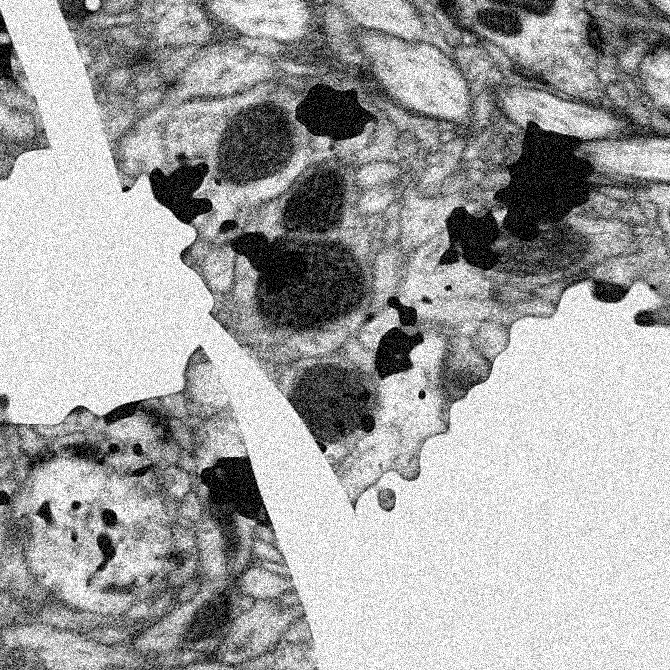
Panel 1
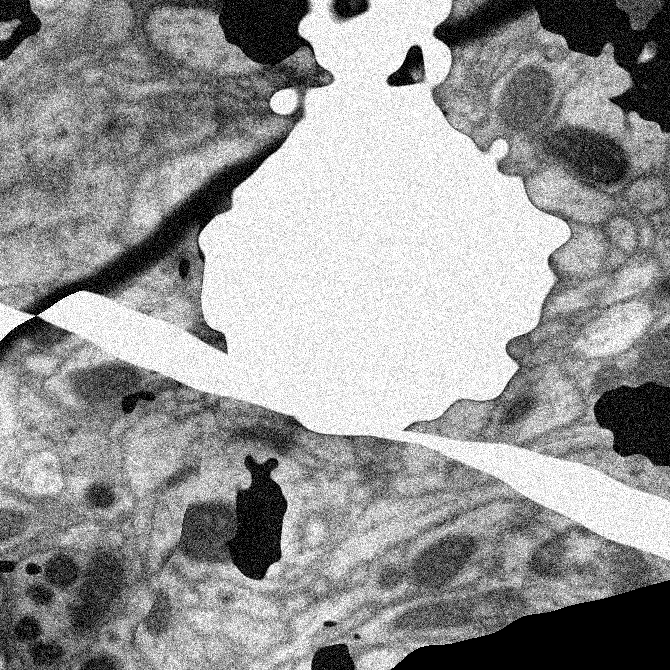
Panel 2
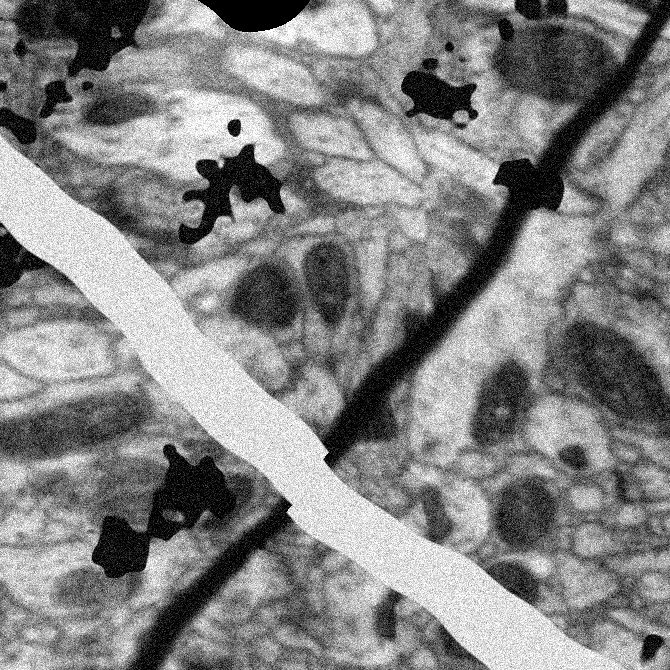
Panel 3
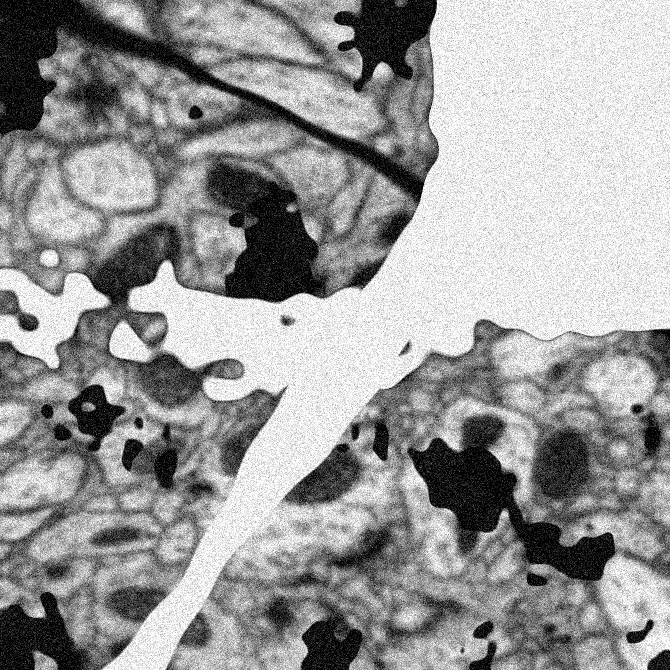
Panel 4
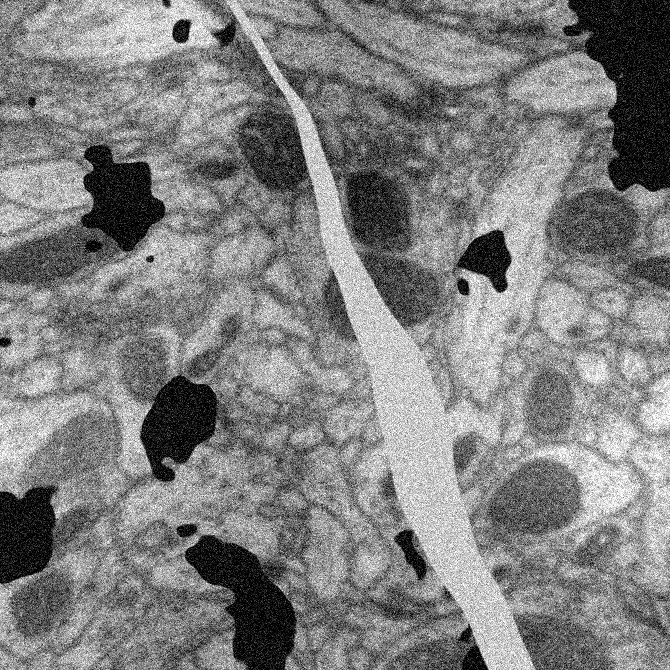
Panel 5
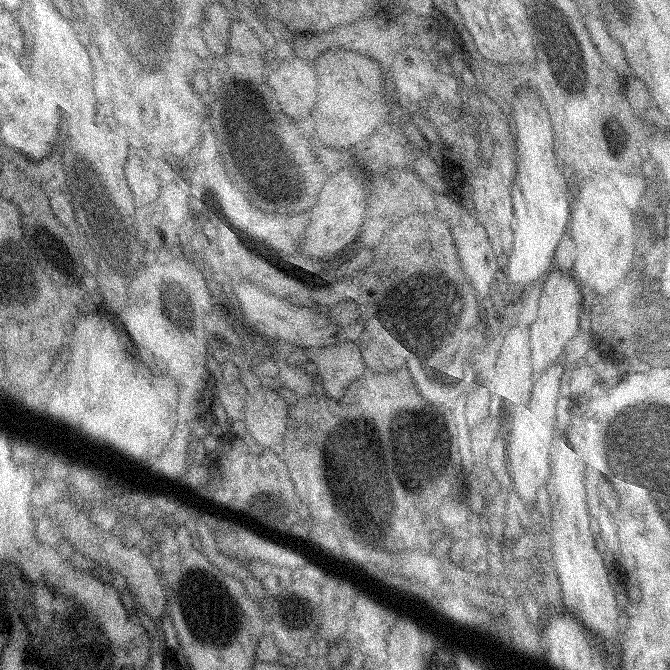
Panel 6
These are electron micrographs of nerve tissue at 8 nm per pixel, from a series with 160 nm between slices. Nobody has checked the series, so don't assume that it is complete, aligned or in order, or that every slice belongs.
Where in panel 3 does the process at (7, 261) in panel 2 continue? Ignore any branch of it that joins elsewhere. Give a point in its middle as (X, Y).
(57, 350)

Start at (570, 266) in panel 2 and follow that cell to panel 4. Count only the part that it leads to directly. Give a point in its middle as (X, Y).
(624, 385)

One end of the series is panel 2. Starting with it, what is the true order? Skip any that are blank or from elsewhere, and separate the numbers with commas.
2, 1, 6, 5, 3, 4

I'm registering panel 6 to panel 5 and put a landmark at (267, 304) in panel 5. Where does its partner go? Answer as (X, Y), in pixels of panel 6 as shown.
(312, 378)

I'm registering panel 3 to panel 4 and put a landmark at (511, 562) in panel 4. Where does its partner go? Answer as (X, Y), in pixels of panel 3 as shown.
(442, 639)

